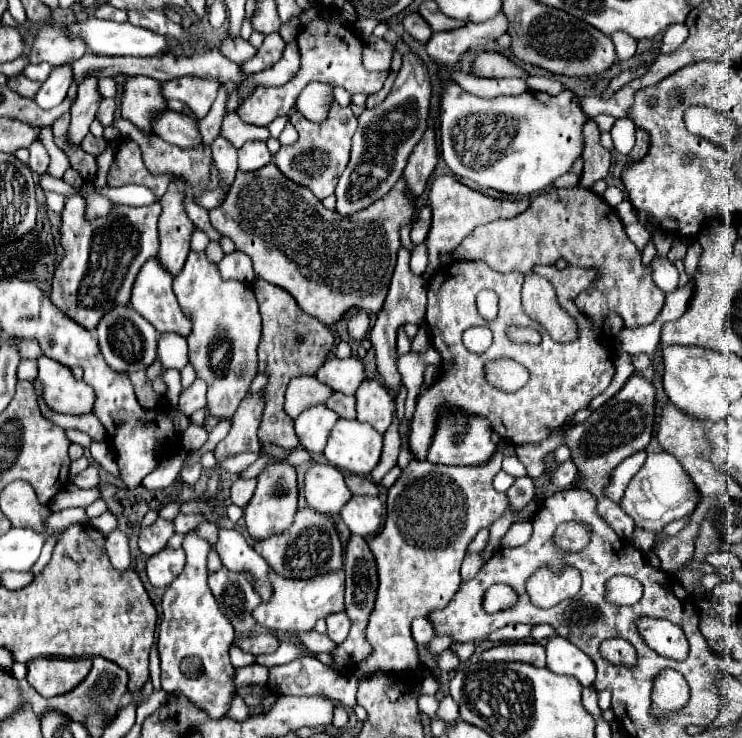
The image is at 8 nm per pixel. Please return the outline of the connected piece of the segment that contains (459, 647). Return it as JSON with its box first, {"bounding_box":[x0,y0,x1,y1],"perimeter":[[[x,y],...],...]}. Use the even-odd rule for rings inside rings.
{"bounding_box":[452,641,474,661],"perimeter":[[[468,641],[468,643],[454,643],[452,645],[452,649],[458,653],[458,657],[460,657],[460,661],[468,661],[470,659],[470,655],[474,653],[474,641]]]}

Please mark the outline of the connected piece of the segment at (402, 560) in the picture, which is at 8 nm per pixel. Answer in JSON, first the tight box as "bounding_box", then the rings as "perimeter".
{"bounding_box":[354,451,518,675],"perimeter":[[[496,451],[494,459],[490,459],[486,467],[446,467],[446,465],[434,465],[428,461],[412,459],[408,467],[402,469],[402,475],[388,491],[386,527],[374,539],[368,541],[376,557],[378,577],[380,577],[376,607],[368,623],[368,639],[370,645],[374,647],[374,655],[370,655],[370,659],[366,659],[366,663],[362,663],[362,667],[358,667],[354,675],[362,675],[378,667],[386,671],[406,671],[406,669],[416,669],[420,665],[418,647],[410,633],[412,621],[416,617],[428,617],[432,611],[444,609],[450,603],[450,599],[460,587],[462,557],[466,555],[466,547],[470,545],[474,535],[480,529],[490,527],[506,511],[514,511],[514,515],[518,513],[518,509],[510,505],[508,495],[498,493],[492,487],[492,477],[500,471],[500,463],[502,463],[502,453]]]}

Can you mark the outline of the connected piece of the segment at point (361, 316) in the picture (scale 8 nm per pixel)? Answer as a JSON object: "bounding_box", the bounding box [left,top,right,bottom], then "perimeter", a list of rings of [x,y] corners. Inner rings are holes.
{"bounding_box":[348,311,370,341],"perimeter":[[[356,311],[356,313],[350,317],[350,321],[348,321],[348,333],[350,333],[350,337],[356,339],[356,341],[362,341],[362,339],[366,337],[368,329],[370,329],[368,323],[370,323],[368,313],[366,313],[366,311]]]}

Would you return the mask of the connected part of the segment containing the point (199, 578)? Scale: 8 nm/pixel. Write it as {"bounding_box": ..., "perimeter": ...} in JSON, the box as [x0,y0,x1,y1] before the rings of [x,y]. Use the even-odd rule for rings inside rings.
{"bounding_box":[158,531,236,719],"perimeter":[[[190,531],[182,547],[186,551],[186,567],[162,597],[162,623],[158,627],[162,689],[166,693],[176,691],[184,695],[210,719],[220,719],[236,695],[236,687],[232,683],[234,667],[228,659],[228,649],[236,633],[232,623],[222,615],[206,581],[206,555],[210,545],[204,539],[198,539],[194,531]]]}

